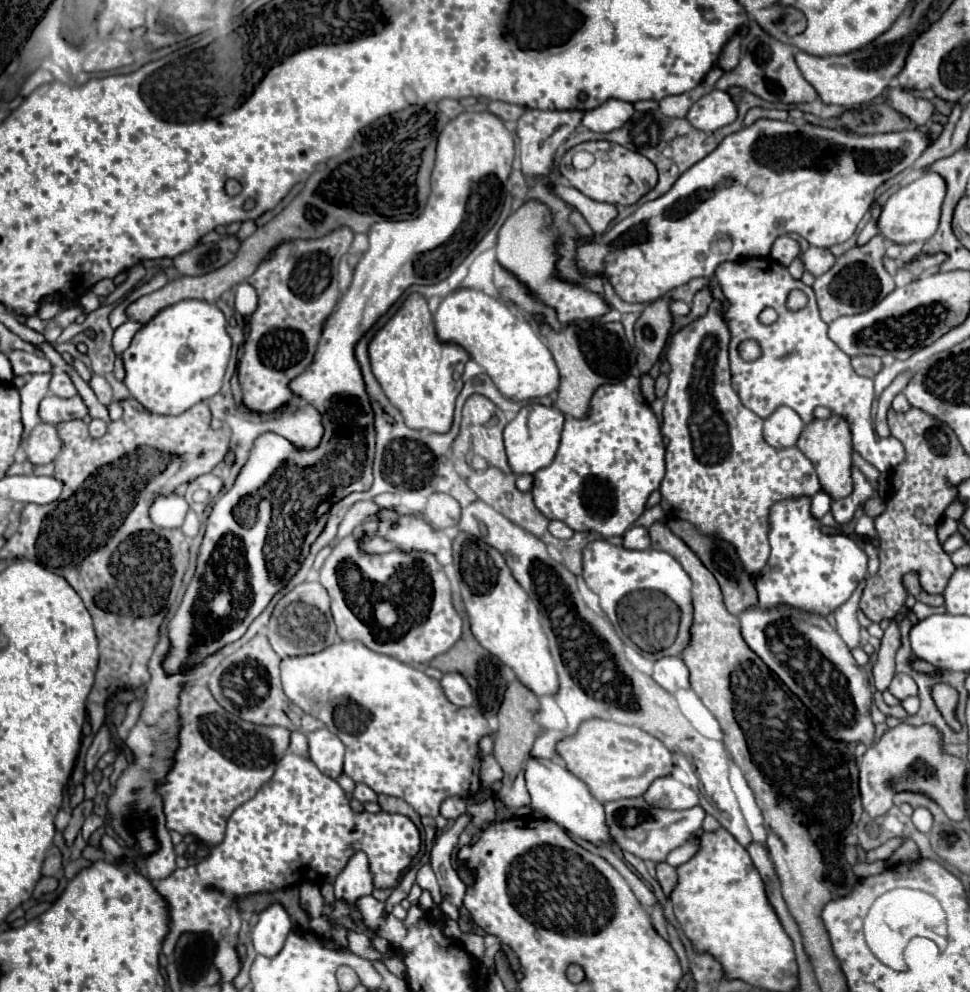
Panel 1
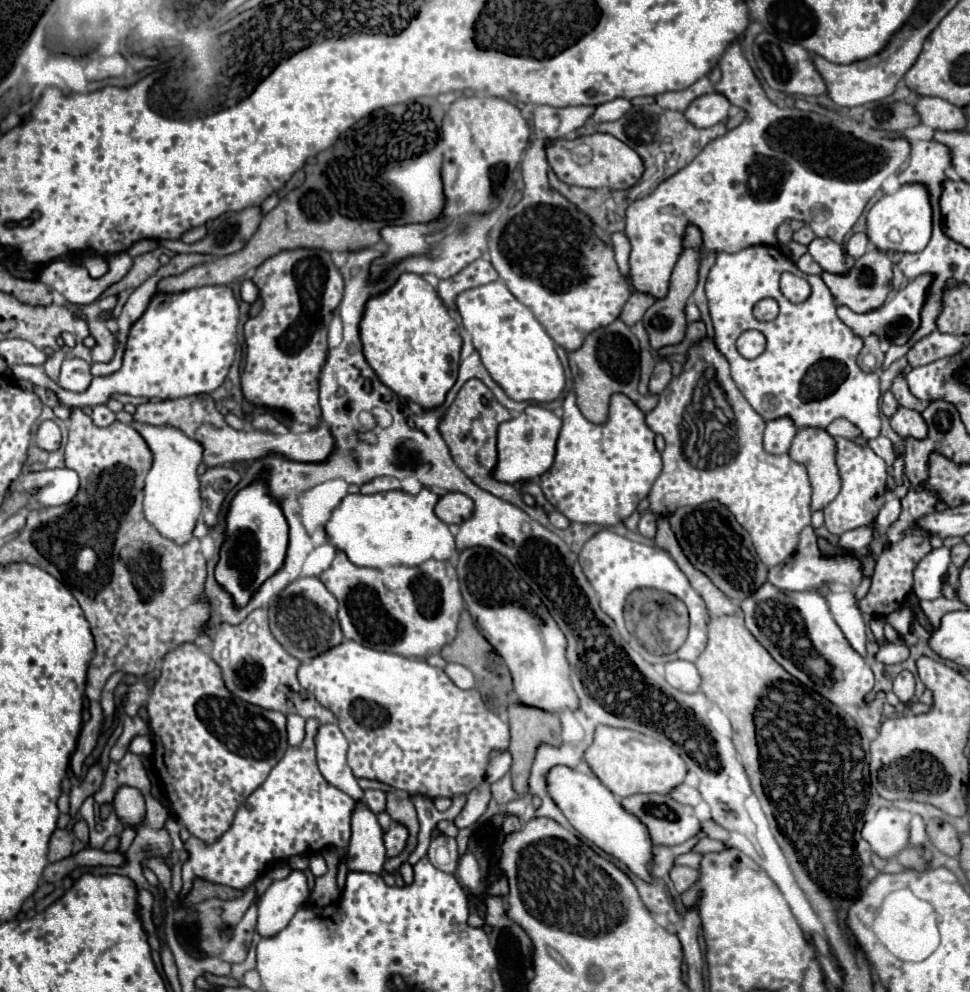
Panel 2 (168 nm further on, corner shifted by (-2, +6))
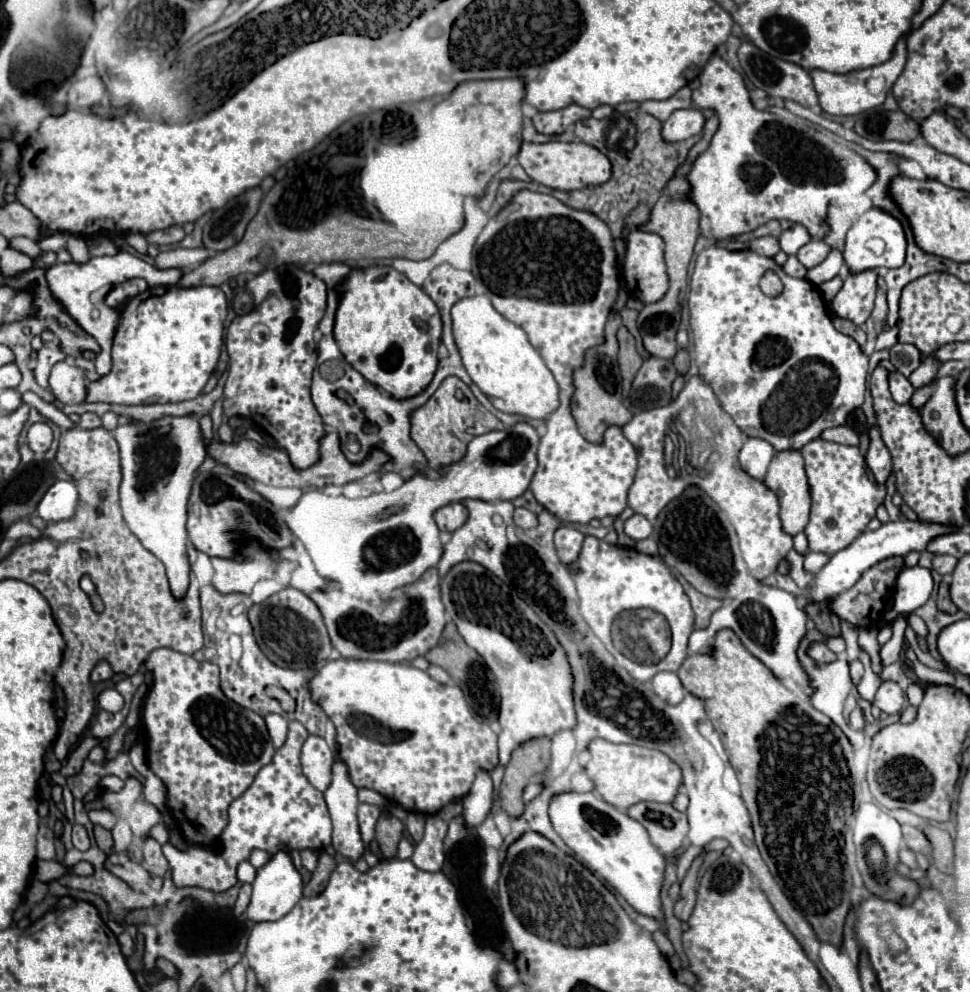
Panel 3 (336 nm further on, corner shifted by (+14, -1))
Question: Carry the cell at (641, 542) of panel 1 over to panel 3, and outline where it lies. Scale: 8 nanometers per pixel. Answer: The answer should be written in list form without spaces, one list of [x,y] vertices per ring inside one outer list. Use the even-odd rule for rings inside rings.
[[[632,515],[630,519],[624,521],[624,533],[634,541],[646,539],[652,535],[652,523],[644,519],[644,515]]]

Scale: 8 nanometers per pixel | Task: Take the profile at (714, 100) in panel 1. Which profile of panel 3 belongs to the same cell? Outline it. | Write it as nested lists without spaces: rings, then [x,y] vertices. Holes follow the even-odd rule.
[[[680,109],[674,111],[664,123],[662,123],[662,139],[664,141],[684,141],[692,135],[702,133],[704,127],[704,113],[700,109]]]

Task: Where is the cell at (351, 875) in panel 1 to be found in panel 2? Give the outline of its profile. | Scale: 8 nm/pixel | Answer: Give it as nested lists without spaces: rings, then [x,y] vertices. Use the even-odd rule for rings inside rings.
[[[358,802],[352,816],[352,840],[348,846],[346,868],[352,868],[352,872],[380,874],[384,862],[386,852],[376,814],[370,812],[364,802]]]

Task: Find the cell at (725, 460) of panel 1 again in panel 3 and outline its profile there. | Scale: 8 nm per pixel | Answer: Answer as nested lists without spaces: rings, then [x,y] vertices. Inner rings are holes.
[[[700,377],[688,379],[678,399],[668,407],[634,415],[634,419],[622,427],[622,433],[636,449],[640,449],[636,477],[628,491],[628,507],[634,513],[654,521],[688,485],[698,485],[726,511],[740,537],[740,549],[752,577],[762,581],[776,571],[778,563],[792,549],[792,537],[782,531],[778,517],[778,497],[762,481],[752,479],[738,467],[742,431]]]

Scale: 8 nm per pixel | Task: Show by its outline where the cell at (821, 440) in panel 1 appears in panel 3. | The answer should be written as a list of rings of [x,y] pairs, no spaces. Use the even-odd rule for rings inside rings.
[[[800,451],[776,453],[768,467],[768,473],[764,477],[764,485],[770,491],[774,491],[780,501],[780,521],[782,521],[784,533],[794,537],[796,533],[804,531],[804,527],[808,523],[808,511],[810,511],[810,491],[808,491],[808,479],[806,479],[806,471],[804,471],[804,459],[802,459]]]

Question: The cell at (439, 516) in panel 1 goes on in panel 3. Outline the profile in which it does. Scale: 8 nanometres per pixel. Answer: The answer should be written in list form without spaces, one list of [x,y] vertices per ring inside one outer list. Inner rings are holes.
[[[450,503],[436,511],[436,523],[440,531],[456,531],[468,519],[468,509],[464,503]]]

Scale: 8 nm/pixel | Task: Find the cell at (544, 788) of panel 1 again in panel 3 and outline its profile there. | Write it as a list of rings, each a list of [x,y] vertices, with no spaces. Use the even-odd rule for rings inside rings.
[[[562,793],[550,803],[550,821],[562,841],[574,851],[574,857],[612,885],[634,911],[656,921],[664,919],[660,891],[666,857],[650,843],[646,829],[636,819],[600,799],[598,793]]]

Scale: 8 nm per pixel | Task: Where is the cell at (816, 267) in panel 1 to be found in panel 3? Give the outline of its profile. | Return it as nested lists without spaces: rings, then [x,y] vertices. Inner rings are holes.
[[[812,239],[798,251],[796,257],[806,269],[810,269],[810,267],[816,267],[818,263],[822,263],[828,257],[828,253],[830,253],[830,247],[822,239]]]

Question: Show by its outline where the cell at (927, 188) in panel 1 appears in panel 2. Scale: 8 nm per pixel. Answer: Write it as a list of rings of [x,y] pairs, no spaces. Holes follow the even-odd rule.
[[[904,184],[894,194],[882,196],[868,212],[866,216],[866,234],[870,242],[888,252],[888,250],[900,250],[900,252],[920,252],[930,242],[932,234],[932,206],[930,206],[930,194],[924,184]],[[898,230],[900,240],[892,240],[890,232]]]

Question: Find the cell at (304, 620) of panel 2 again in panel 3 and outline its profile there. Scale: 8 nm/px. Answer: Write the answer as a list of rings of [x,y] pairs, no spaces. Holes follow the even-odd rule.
[[[286,587],[280,593],[268,597],[264,603],[248,609],[248,619],[254,627],[254,637],[262,653],[278,667],[286,669],[308,669],[320,665],[330,657],[332,643],[324,627],[320,609],[302,591]]]

